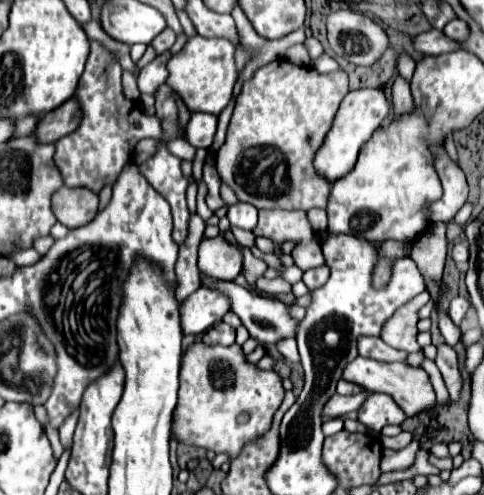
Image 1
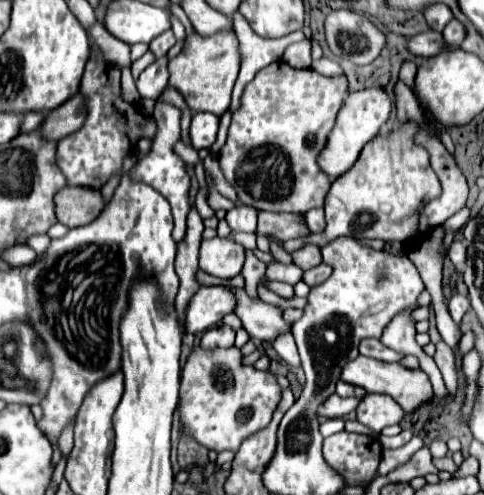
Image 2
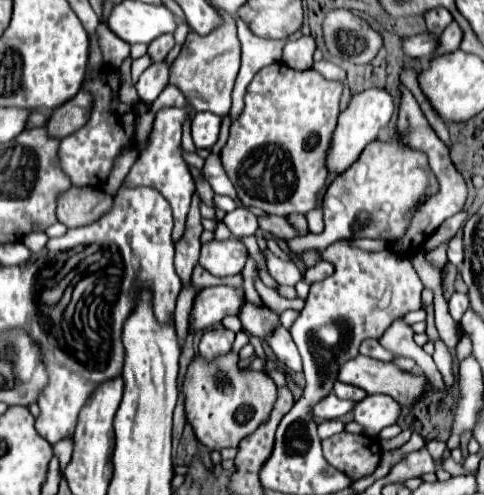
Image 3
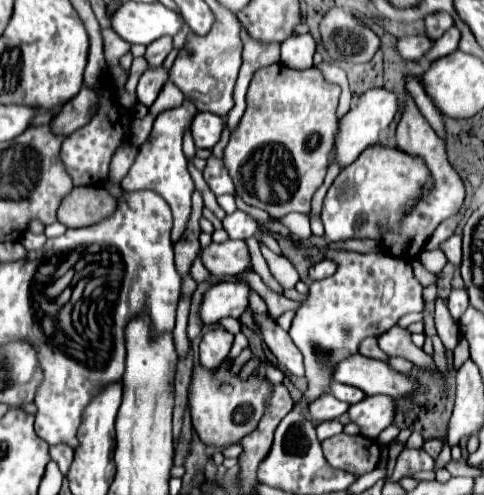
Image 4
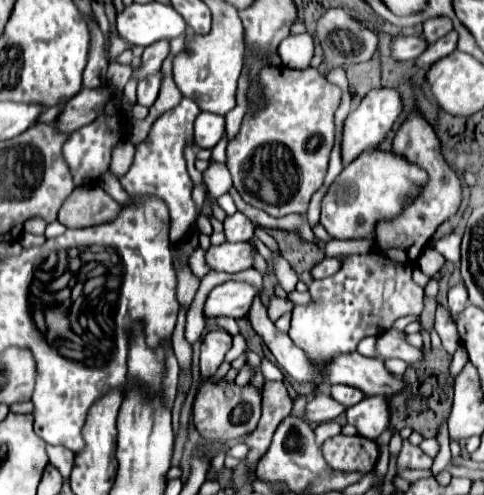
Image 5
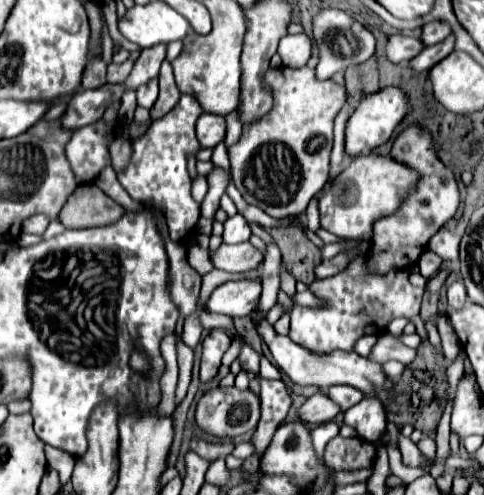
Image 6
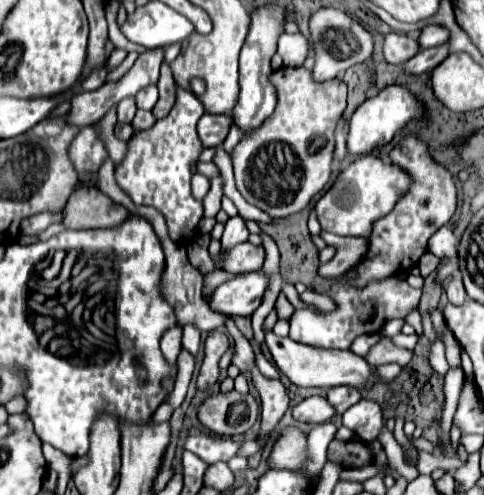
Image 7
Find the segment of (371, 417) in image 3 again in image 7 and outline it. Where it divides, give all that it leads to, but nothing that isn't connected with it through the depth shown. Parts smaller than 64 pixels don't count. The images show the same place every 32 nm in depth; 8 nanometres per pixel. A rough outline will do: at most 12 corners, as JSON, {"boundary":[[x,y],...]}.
{"boundary":[[372,400],[342,414],[342,426],[362,442],[376,440],[384,420]]}

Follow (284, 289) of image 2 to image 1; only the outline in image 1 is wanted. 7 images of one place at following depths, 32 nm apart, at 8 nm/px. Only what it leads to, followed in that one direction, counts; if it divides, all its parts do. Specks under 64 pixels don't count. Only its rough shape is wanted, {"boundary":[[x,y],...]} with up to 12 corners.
{"boundary":[[258,278],[256,286],[272,294],[290,294],[292,286],[280,278]]}

